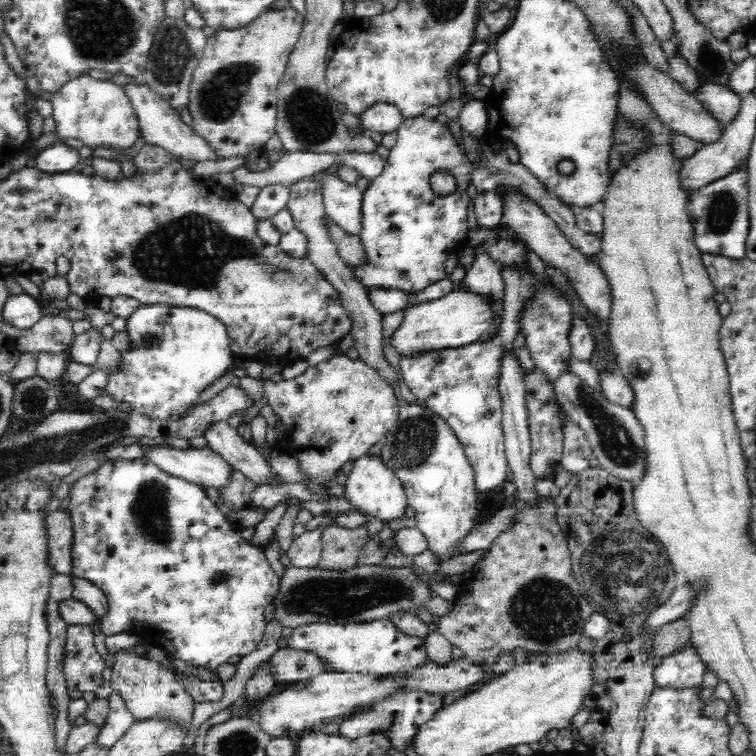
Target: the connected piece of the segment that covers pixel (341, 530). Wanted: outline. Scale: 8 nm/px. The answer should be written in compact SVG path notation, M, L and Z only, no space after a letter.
M337 524L326 526L321 536L323 550L317 567L337 571L354 568L367 538L367 526L355 529Z

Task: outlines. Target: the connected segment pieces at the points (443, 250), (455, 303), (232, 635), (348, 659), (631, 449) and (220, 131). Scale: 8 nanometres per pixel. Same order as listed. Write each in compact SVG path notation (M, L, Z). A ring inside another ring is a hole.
M424 115L406 118L397 128L396 144L389 149L388 157L380 176L370 179L369 186L363 192L361 202L362 228L359 239L365 252L365 263L352 268L354 279L362 284L366 291L371 289L394 289L409 294L418 294L426 287L446 278L444 262L455 249L465 245L468 234L468 186L471 183L473 164L468 160L466 152L458 147L456 138L448 129L448 125L435 119L427 119ZM436 171L448 171L455 180L454 193L441 198L430 186L430 177Z
M455 288L439 300L416 304L404 314L404 322L392 334L391 345L402 358L422 356L426 352L438 352L448 348L477 344L479 338L497 318L492 302L480 294Z
M142 457L136 460L104 460L92 472L86 473L85 476L73 482L68 496L70 496L68 511L73 521L74 545L71 560L73 567L70 575L84 576L105 593L108 599L106 616L100 618L101 631L105 636L133 631L146 645L161 647L176 660L182 660L192 666L204 666L208 670L216 670L221 664L228 663L231 656L243 657L256 650L267 626L264 610L277 595L279 578L264 558L264 550L254 548L246 540L242 540L236 528L230 530L226 513L222 513L217 505L208 499L204 487L177 476L170 476L167 472L162 472L162 469L150 459Z
M389 618L362 620L352 624L304 624L293 628L287 646L314 653L334 672L376 675L386 679L390 675L406 675L416 671L427 661L424 640L402 634Z
M570 371L562 372L557 378L553 389L555 390L557 402L560 402L560 407L564 410L566 418L569 418L569 421L576 422L584 431L586 439L588 439L592 447L593 456L599 460L598 466L607 470L611 475L618 477L618 479L633 481L633 484L636 484L645 471L646 453L644 430L642 430L642 425L638 423L634 412L631 409L613 404L602 393L598 393L586 381Z
M293 7L262 12L244 26L234 30L218 30L207 38L199 66L194 70L190 82L189 111L193 118L193 128L220 158L240 156L246 158L254 150L262 150L275 133L277 121L277 88L284 77L289 56L302 32L304 17Z

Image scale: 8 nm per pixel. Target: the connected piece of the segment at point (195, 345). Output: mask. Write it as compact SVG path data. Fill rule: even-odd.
M166 304L142 305L127 319L126 329L131 345L126 353L120 353L118 365L108 374L105 393L147 419L182 420L194 408L198 394L232 368L228 332L220 320L206 312Z

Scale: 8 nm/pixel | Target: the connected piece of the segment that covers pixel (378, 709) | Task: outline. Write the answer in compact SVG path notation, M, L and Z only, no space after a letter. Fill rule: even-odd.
M398 688L398 692L376 701L370 712L364 712L362 716L354 716L354 718L344 718L340 724L339 735L348 740L354 740L358 737L378 733L378 730L382 728L384 730L382 734L390 739L392 748L397 752L402 752L406 748L412 748L412 738L415 738L418 727L426 721L432 720L435 712L444 706L443 697L444 694L441 692L428 693L420 688Z

